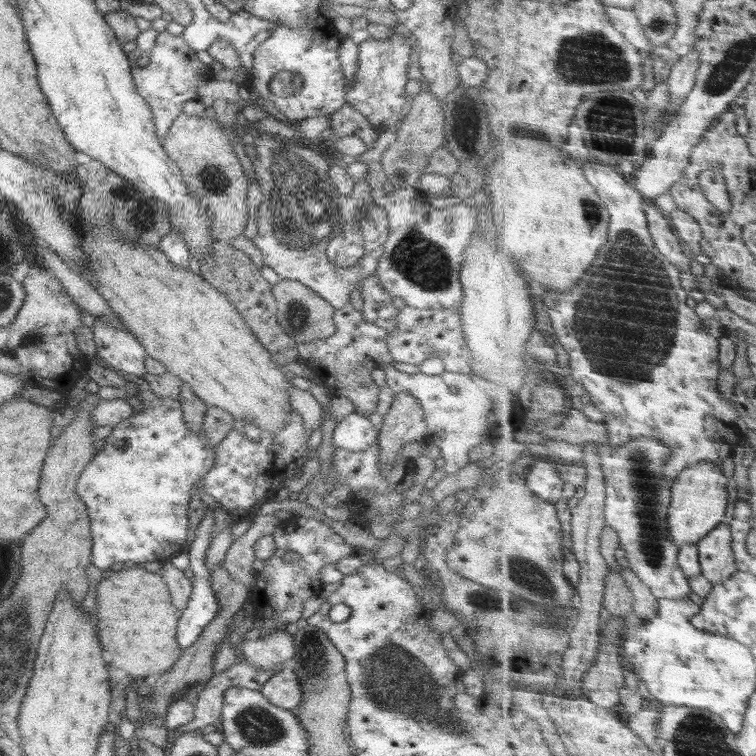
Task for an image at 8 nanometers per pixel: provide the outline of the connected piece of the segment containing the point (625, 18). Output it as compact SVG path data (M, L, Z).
M607 5L607 15L612 19L612 22L614 22L614 27L620 30L631 43L634 43L646 54L653 54L653 50L656 46L652 44L651 40L646 36L644 25L642 25L635 9L625 9Z

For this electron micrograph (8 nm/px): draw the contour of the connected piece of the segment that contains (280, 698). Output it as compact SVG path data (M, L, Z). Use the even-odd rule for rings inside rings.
M287 667L275 672L259 690L272 704L285 708L296 709L302 700L302 690L294 671Z

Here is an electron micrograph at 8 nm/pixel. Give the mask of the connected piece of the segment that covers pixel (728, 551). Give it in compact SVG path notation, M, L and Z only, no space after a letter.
M719 524L699 545L703 575L714 584L720 584L739 571L734 550L733 526Z

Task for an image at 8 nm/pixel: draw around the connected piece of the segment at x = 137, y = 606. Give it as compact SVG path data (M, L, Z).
M124 565L118 570L112 570L112 574L96 586L96 596L98 602L95 602L97 607L94 613L97 636L109 665L122 669L130 678L142 676L152 680L160 673L168 672L182 656L183 650L176 642L181 611L172 604L169 588L160 575L144 569L141 565Z

